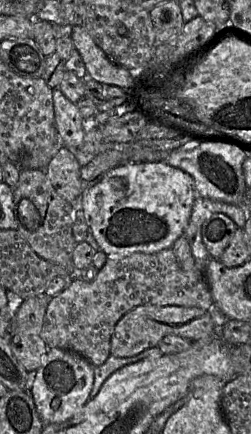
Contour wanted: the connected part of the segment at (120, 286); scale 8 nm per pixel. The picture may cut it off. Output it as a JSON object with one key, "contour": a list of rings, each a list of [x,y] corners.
{"contour":[[[172,248],[164,249],[159,252],[151,253],[151,254],[133,253],[123,258],[108,258],[106,261],[106,264],[99,270],[94,280],[85,281],[85,280],[81,280],[79,278],[73,277],[69,279],[63,291],[61,291],[60,293],[58,293],[57,295],[53,296],[50,299],[49,304],[47,306],[46,313],[45,313],[43,329],[42,329],[42,338],[44,339],[49,349],[59,348],[59,349],[72,352],[86,359],[93,367],[99,367],[111,355],[110,353],[111,337],[112,337],[112,333],[114,331],[114,328],[117,322],[126,313],[130,312],[135,307],[138,307],[141,305],[157,305],[157,306],[181,306],[181,307],[200,308],[200,309],[208,310],[212,305],[214,305],[212,294],[205,278],[204,267],[205,265],[196,264],[196,267],[193,270],[182,269]]]}

